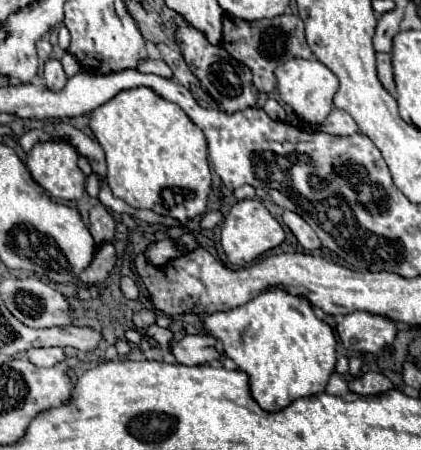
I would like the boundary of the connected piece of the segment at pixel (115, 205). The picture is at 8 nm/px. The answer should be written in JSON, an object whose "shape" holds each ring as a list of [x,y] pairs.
{"shape":[[[106,182],[100,186],[98,198],[100,198],[100,202],[102,202],[108,210],[112,210],[112,212],[126,212],[126,210],[124,210],[124,206],[122,206],[124,202],[112,194],[112,190],[108,188],[108,184],[106,184]]]}

